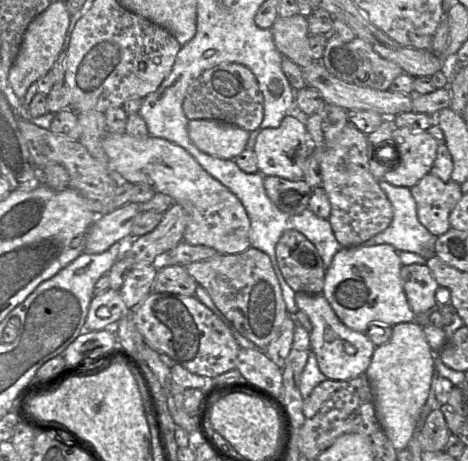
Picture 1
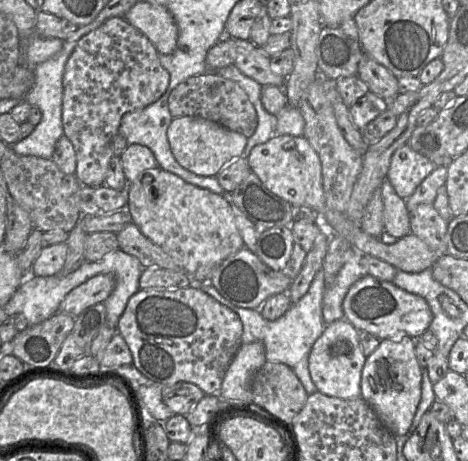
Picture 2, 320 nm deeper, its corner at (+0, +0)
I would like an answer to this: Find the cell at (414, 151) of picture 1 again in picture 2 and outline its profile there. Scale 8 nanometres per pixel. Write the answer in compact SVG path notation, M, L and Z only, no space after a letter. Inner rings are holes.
M405 144L394 152L387 179L398 196L406 200L436 167L432 160Z

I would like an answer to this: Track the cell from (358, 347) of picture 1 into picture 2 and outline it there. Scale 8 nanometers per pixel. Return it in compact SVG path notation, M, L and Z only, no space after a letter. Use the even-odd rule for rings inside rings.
M339 319L328 324L309 355L309 373L317 391L340 399L361 397L361 376L366 358L360 346L359 331L352 323L346 319ZM339 341L346 341L347 353L335 354L331 350L331 345Z

